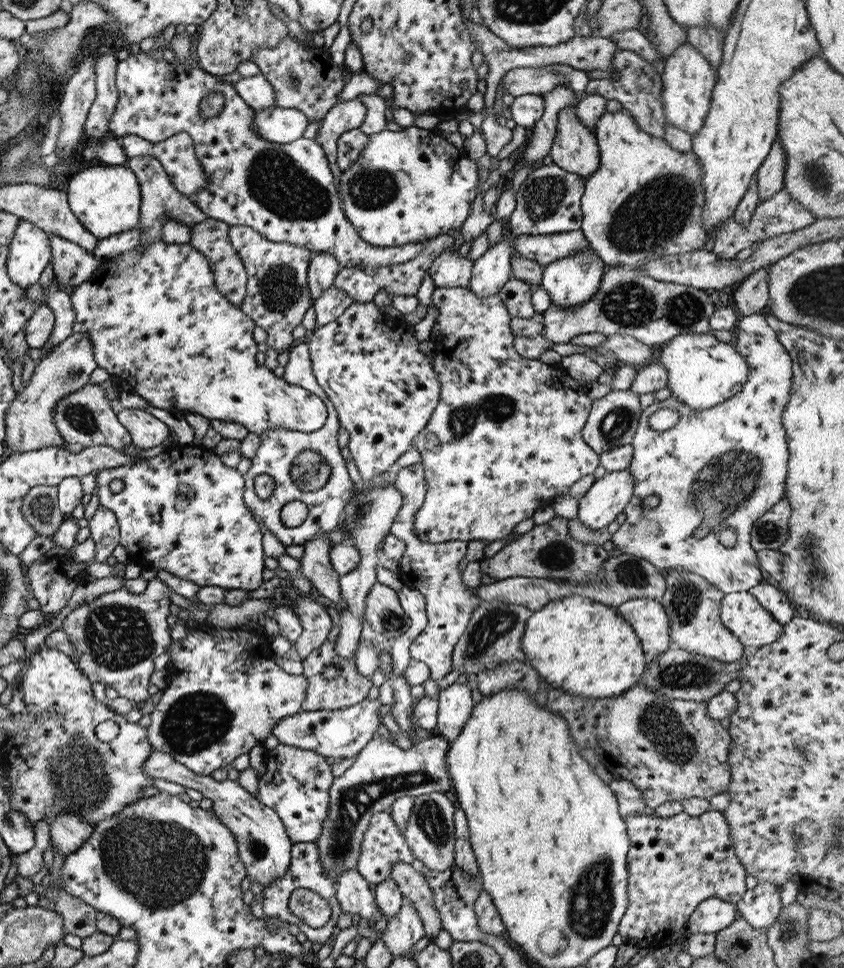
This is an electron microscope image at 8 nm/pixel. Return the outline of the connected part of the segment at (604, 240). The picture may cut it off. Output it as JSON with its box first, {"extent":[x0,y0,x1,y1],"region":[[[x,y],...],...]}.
{"extent":[579,108,706,268],"region":[[[623,108],[615,112],[603,112],[593,131],[599,152],[599,168],[584,180],[579,230],[604,264],[636,268],[661,256],[703,249],[706,234],[701,228],[701,211],[705,196],[701,186],[701,166],[691,150],[683,154],[671,150],[663,137],[648,135],[635,124],[629,111]]]}

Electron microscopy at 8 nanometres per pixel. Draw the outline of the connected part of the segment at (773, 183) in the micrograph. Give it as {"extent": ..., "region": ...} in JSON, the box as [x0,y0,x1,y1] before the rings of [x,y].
{"extent":[754,141,785,202],"region":[[[774,141],[767,157],[754,176],[755,184],[757,184],[757,196],[759,196],[758,202],[781,190],[783,171],[785,171],[785,154],[783,154],[779,141]]]}

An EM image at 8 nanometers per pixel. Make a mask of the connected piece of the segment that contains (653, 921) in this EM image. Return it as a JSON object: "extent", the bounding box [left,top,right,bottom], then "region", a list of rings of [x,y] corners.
{"extent":[617,810,747,951],"region":[[[649,810],[625,816],[623,820],[629,840],[626,852],[627,908],[617,929],[623,941],[633,940],[639,949],[648,951],[673,945],[677,938],[687,935],[685,924],[699,902],[715,897],[735,905],[744,895],[747,874],[736,857],[734,840],[721,811],[707,811],[699,816],[689,816],[681,811],[675,816],[659,818]]]}

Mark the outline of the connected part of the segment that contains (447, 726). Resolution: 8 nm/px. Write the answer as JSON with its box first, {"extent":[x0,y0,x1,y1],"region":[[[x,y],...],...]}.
{"extent":[434,680,473,742],"region":[[[456,680],[449,684],[447,688],[439,689],[439,694],[435,697],[438,708],[436,710],[436,728],[434,732],[442,734],[447,742],[452,741],[459,734],[470,715],[471,709],[473,709],[470,685],[471,682],[461,683]]]}

